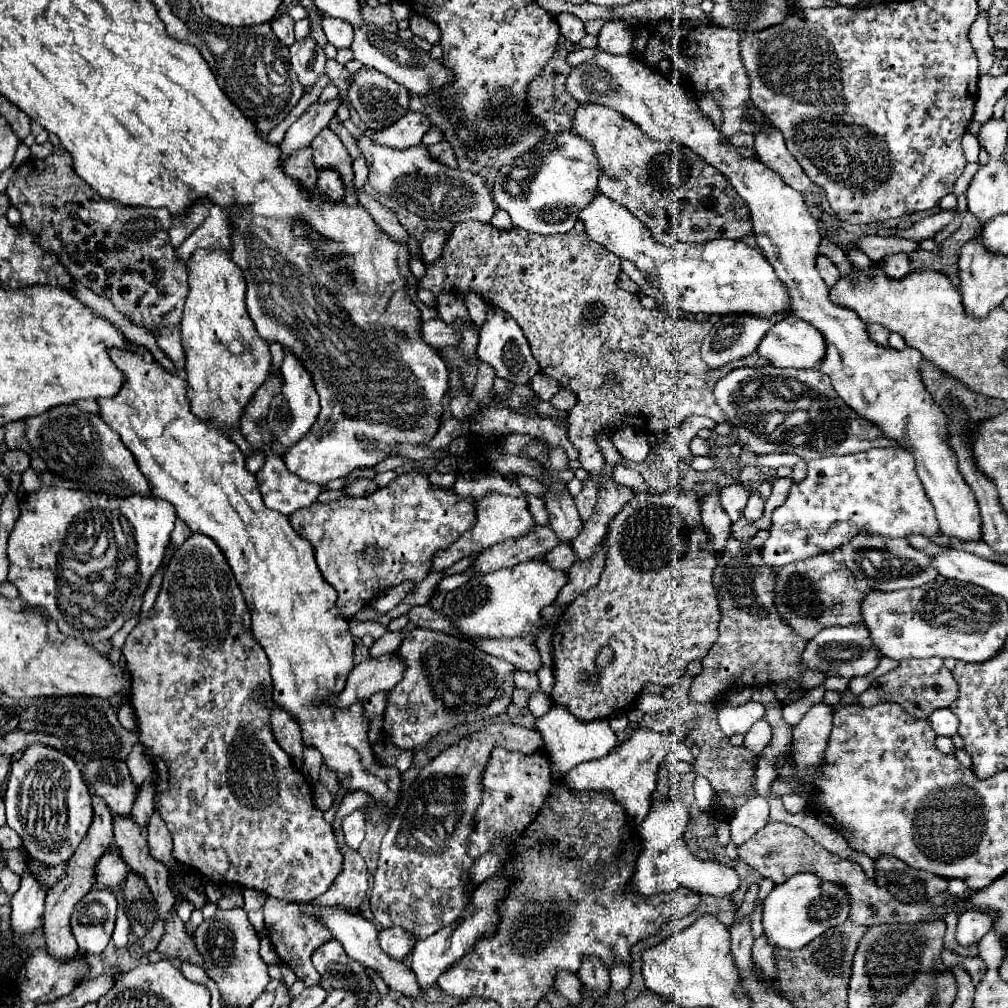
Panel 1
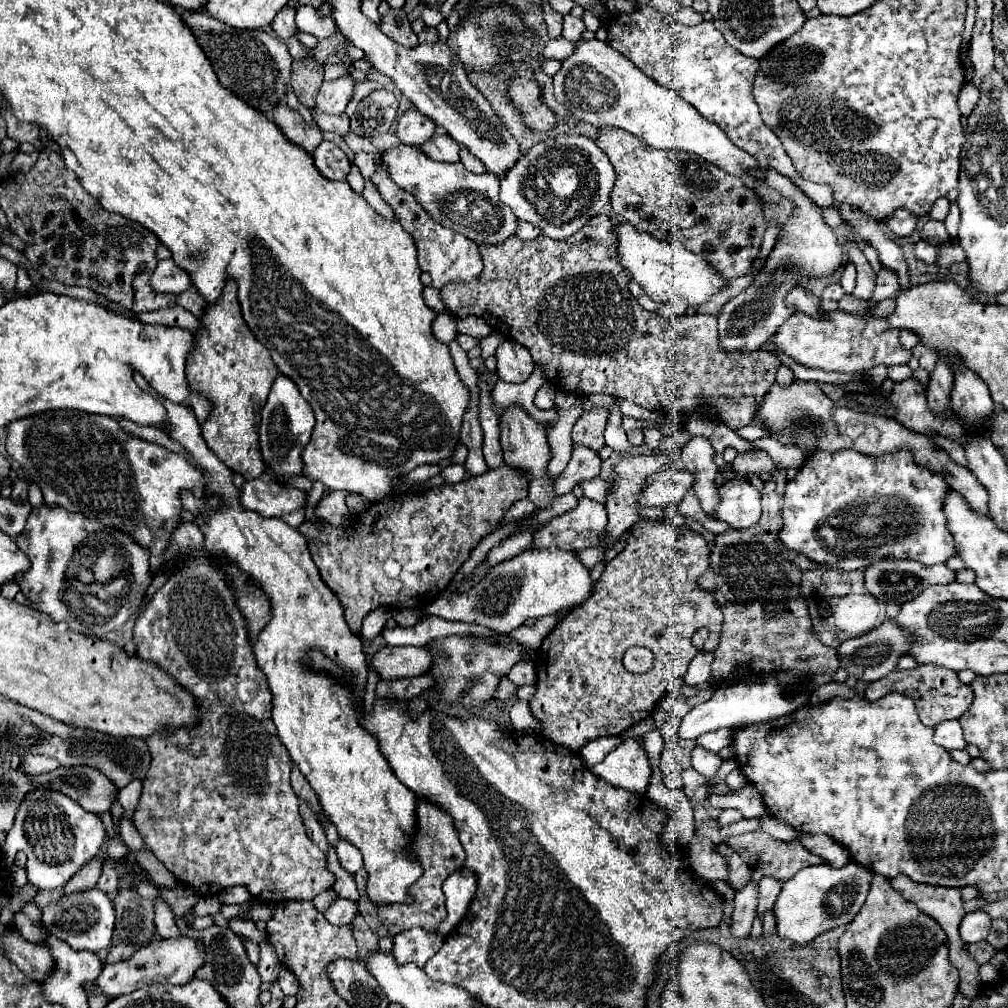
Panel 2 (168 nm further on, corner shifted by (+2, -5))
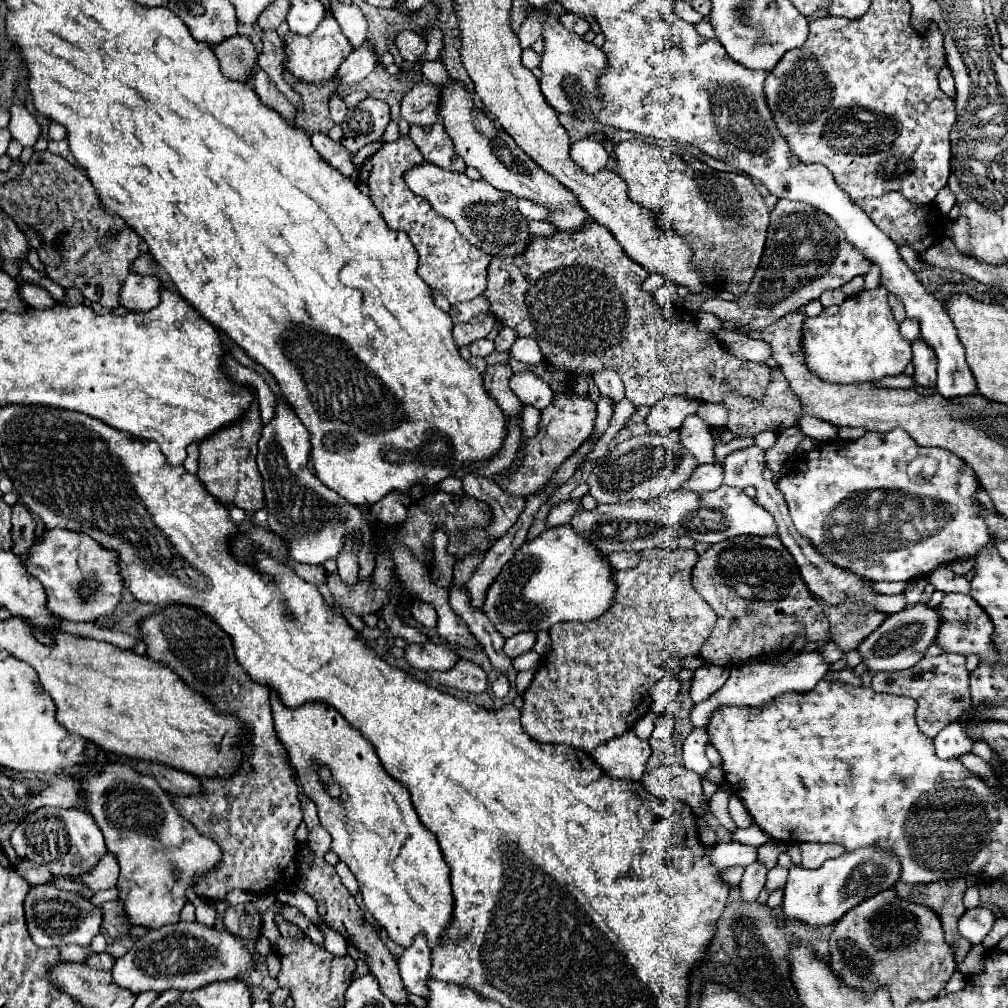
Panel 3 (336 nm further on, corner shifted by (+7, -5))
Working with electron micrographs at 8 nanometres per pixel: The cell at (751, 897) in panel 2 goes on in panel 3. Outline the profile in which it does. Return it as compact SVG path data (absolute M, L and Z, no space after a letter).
M758 859L746 867L744 877L740 881L740 889L742 889L742 899L744 901L754 901L760 895L764 883L766 883L766 873L768 873L768 869Z

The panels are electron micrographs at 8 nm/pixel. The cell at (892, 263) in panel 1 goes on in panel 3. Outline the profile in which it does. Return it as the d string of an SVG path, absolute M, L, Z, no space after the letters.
M876 287L872 291L860 291L836 307L824 309L818 317L806 317L804 359L808 359L808 367L812 367L816 375L828 379L830 383L862 383L904 373L906 365L912 361L912 351L910 341L906 341L898 333L898 321L894 319L888 305L888 291L884 287Z

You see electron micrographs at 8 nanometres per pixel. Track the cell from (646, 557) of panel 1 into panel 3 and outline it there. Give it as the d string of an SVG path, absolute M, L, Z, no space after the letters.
M642 551L640 563L628 571L616 571L616 603L592 623L556 623L552 627L552 651L544 657L532 685L524 691L522 727L540 743L566 743L590 753L594 747L628 731L650 707L648 689L668 675L680 673L680 659L698 655L716 625L714 609L692 587L696 551Z

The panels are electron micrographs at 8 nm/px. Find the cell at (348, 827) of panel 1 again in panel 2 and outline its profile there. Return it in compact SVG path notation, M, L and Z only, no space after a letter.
M339 839L337 841L337 855L339 855L339 863L343 869L347 869L351 875L363 865L363 857L361 857L361 851L347 839Z

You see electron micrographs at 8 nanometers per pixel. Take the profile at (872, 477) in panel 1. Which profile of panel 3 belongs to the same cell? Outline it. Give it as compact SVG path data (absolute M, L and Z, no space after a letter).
M892 429L888 433L866 433L858 441L820 443L812 451L802 453L798 459L800 461L796 461L794 469L778 481L778 489L784 493L790 517L794 521L794 527L802 535L812 539L812 543L816 543L820 553L826 555L828 559L832 559L836 565L848 567L848 569L856 571L858 575L864 575L870 581L910 581L916 577L926 577L928 573L932 573L940 565L958 561L962 557L964 559L974 557L976 551L980 551L984 545L988 545L992 541L992 537L988 533L988 525L984 523L984 519L980 515L980 507L978 507L978 499L976 499L976 491L978 491L980 483L978 483L974 469L946 449L932 449L932 447L916 445L902 429Z

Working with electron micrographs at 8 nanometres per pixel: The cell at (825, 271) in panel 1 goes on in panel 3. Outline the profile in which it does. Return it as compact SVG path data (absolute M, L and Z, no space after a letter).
M836 289L836 291L826 291L826 295L820 297L820 303L822 303L822 307L830 307L830 305L842 303L844 299L846 299L846 295L840 289Z

